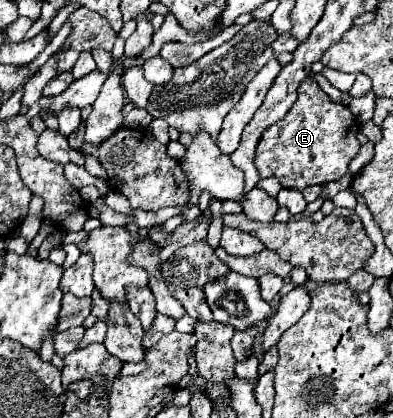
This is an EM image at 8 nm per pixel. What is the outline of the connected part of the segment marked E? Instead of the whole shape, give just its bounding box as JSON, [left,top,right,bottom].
[254,77,362,191]

